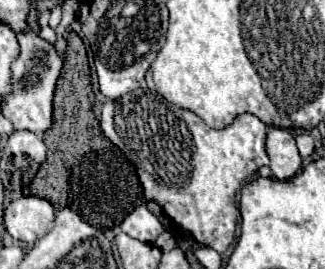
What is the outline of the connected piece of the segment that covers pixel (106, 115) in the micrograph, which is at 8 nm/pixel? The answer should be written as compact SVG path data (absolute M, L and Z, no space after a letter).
M138 89L132 91L130 95L124 95L118 101L108 99L102 107L100 127L102 133L116 147L120 147L122 153L134 163L140 183L144 187L144 197L158 201L166 211L166 215L176 223L176 227L192 235L202 245L216 249L218 253L224 253L230 247L230 243L234 241L234 229L238 217L234 201L236 191L248 177L252 177L258 171L258 167L269 165L265 146L267 126L258 117L250 113L238 115L232 125L218 131L208 127L192 111L172 105L156 91Z

